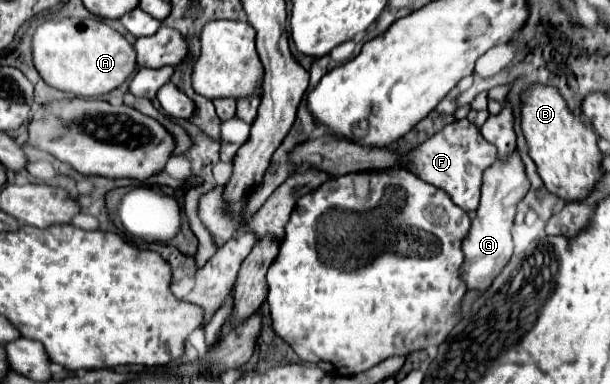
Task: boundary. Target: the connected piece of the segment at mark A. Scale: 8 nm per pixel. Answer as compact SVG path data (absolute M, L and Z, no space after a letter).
M101 19L45 21L33 35L33 61L47 85L87 99L111 93L135 73L133 45Z

